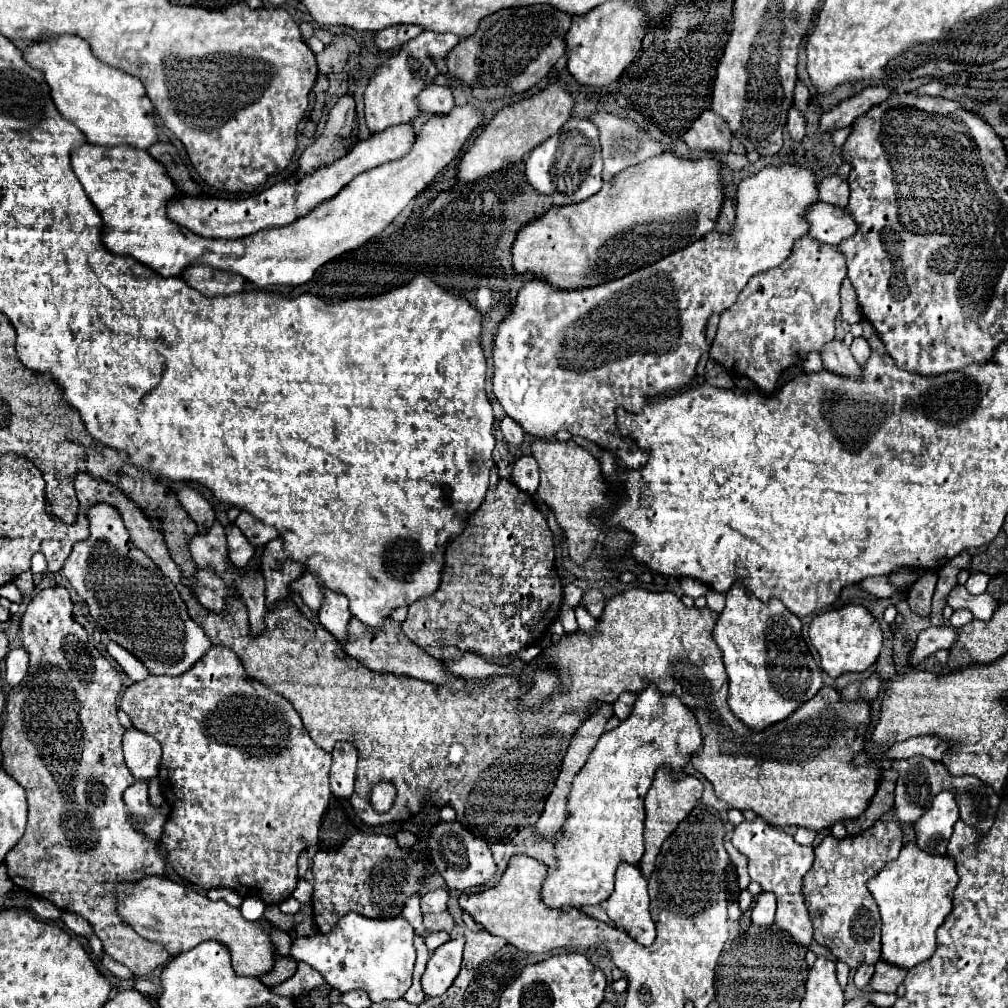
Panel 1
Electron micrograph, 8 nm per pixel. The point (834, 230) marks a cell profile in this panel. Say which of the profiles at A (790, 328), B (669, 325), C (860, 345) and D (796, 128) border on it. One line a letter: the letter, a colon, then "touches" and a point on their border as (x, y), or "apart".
A: touches (822, 242)
B: touches (806, 213)
C: apart
D: apart

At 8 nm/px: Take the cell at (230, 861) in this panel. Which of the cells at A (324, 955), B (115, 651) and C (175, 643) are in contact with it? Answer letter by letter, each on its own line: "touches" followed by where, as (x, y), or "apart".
A: apart
B: touches (142, 680)
C: touches (186, 671)

